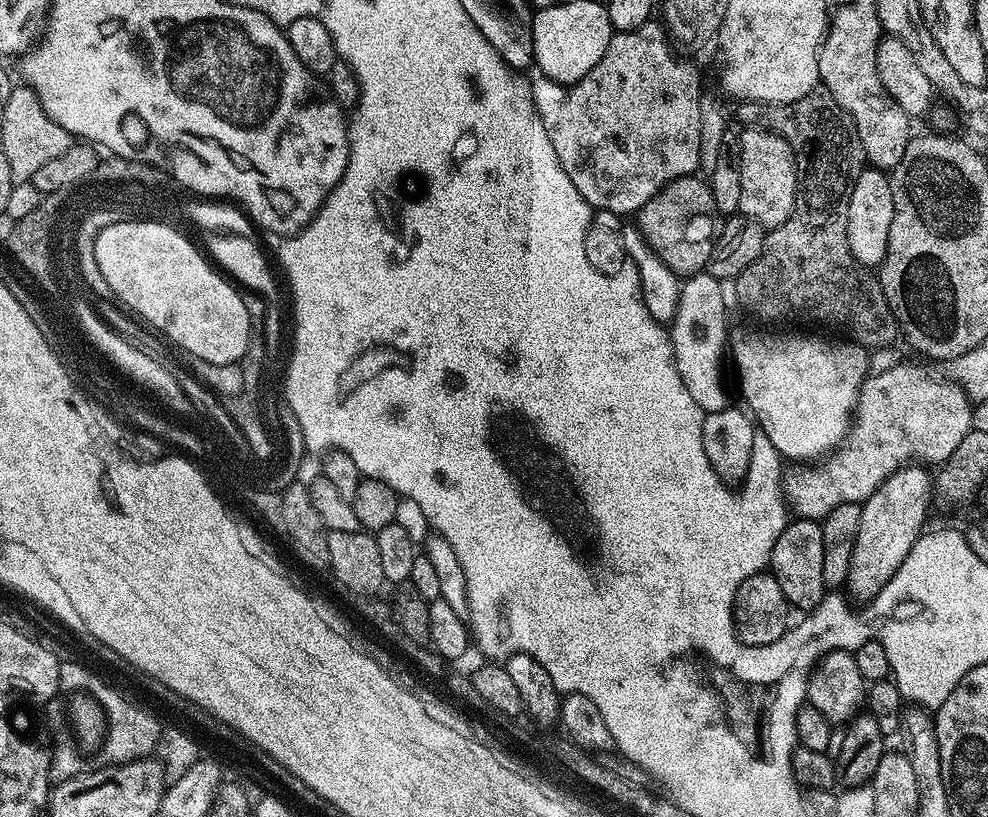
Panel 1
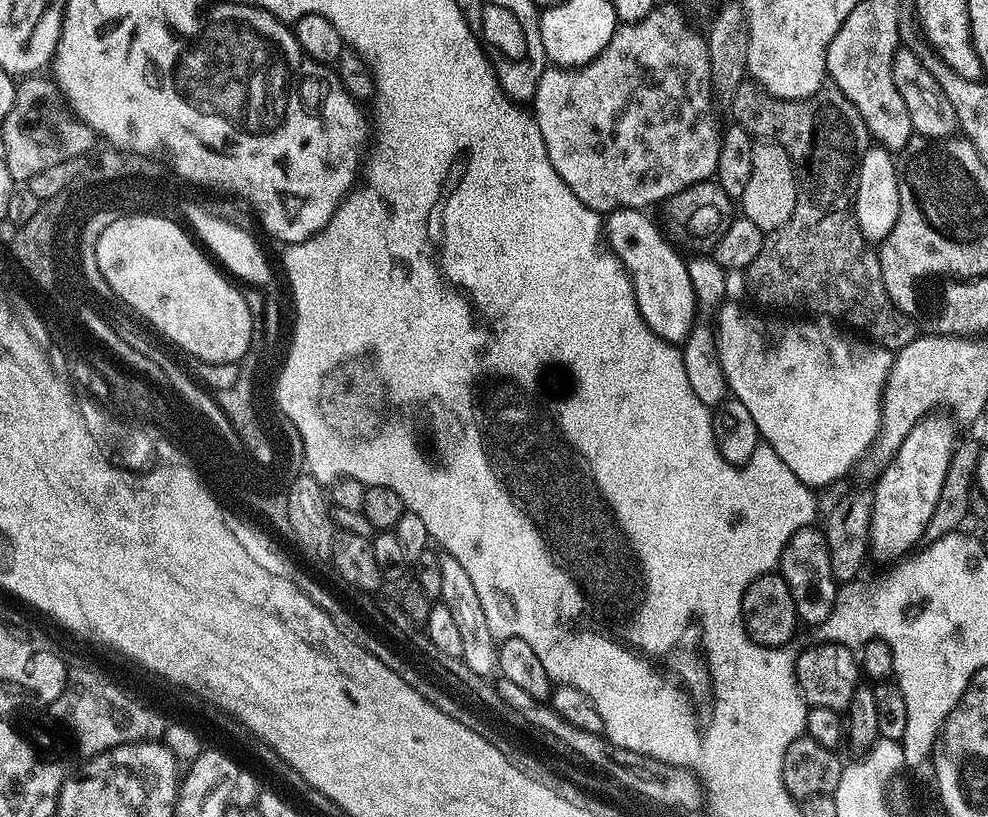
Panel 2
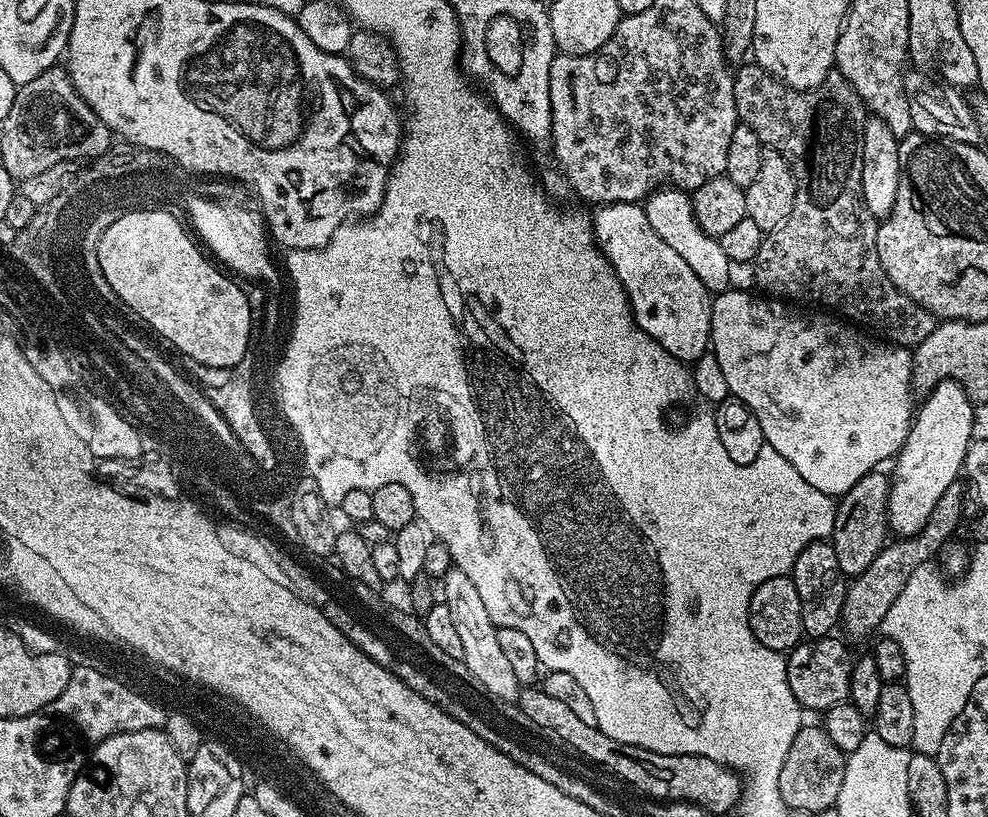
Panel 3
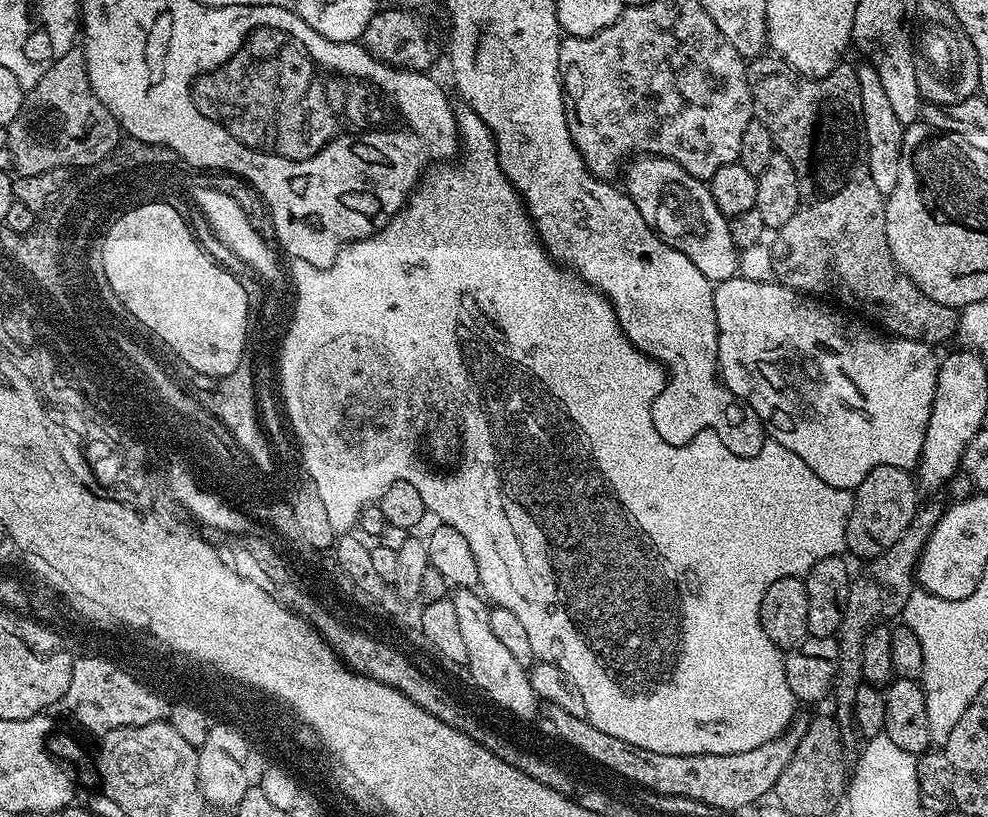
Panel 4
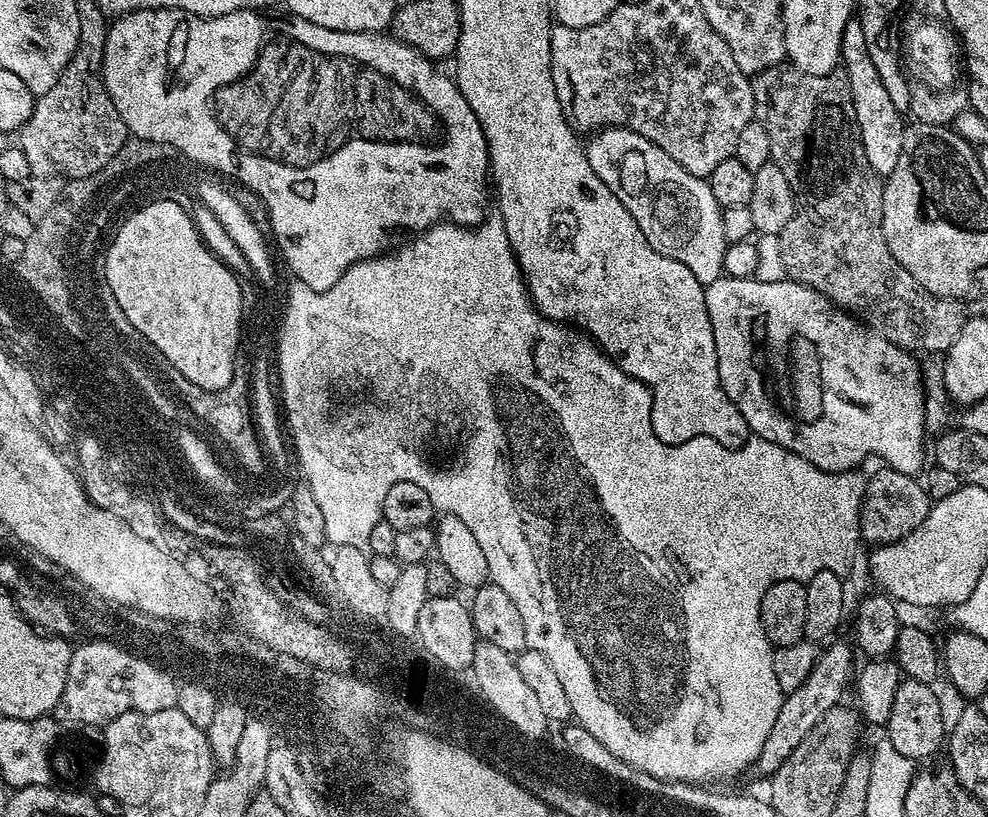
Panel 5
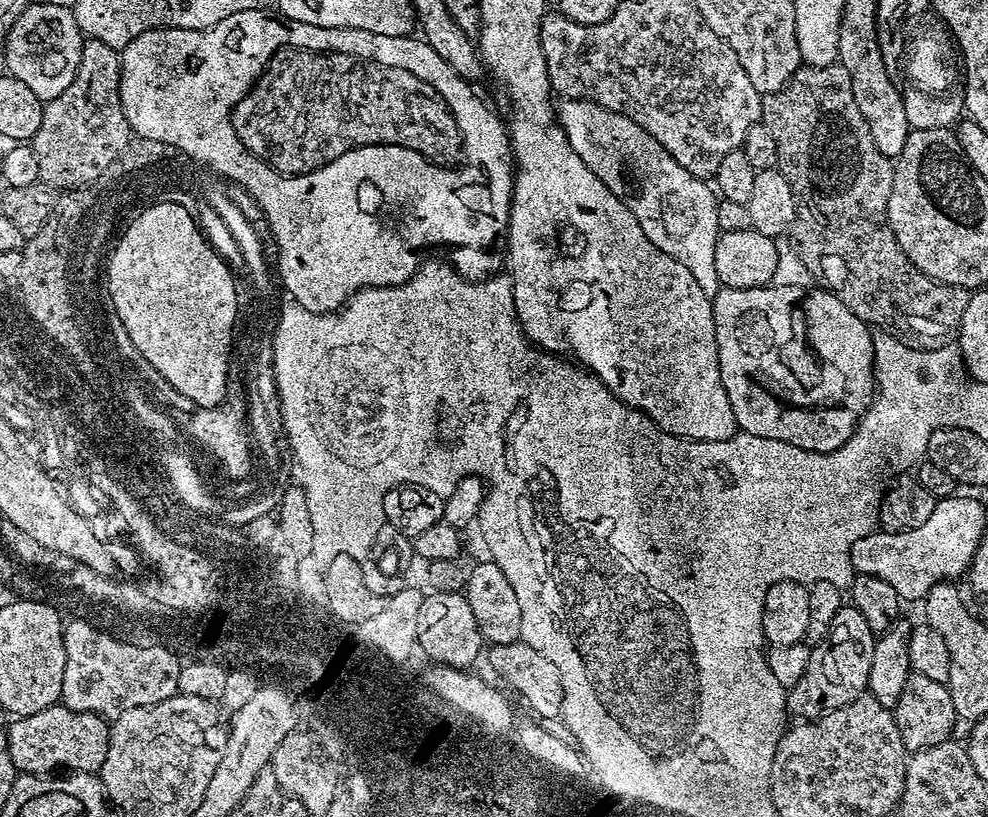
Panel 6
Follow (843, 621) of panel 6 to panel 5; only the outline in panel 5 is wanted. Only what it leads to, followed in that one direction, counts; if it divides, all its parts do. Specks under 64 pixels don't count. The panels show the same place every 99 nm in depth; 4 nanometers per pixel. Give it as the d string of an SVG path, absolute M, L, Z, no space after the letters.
M829 643L821 651L814 670L810 672L810 678L806 678L806 682L798 686L798 690L789 692L783 697L782 715L774 722L760 751L760 757L756 759L754 765L755 771L760 771L764 778L770 778L780 769L782 762L786 762L786 758L790 758L790 754L798 750L798 742L802 742L802 738L806 738L806 734L810 734L810 730L814 730L814 726L822 722L822 718L831 708L837 707L843 701L840 699L843 698L847 688L849 691L854 680L854 667L852 668L854 648L851 643L849 645L836 643Z

